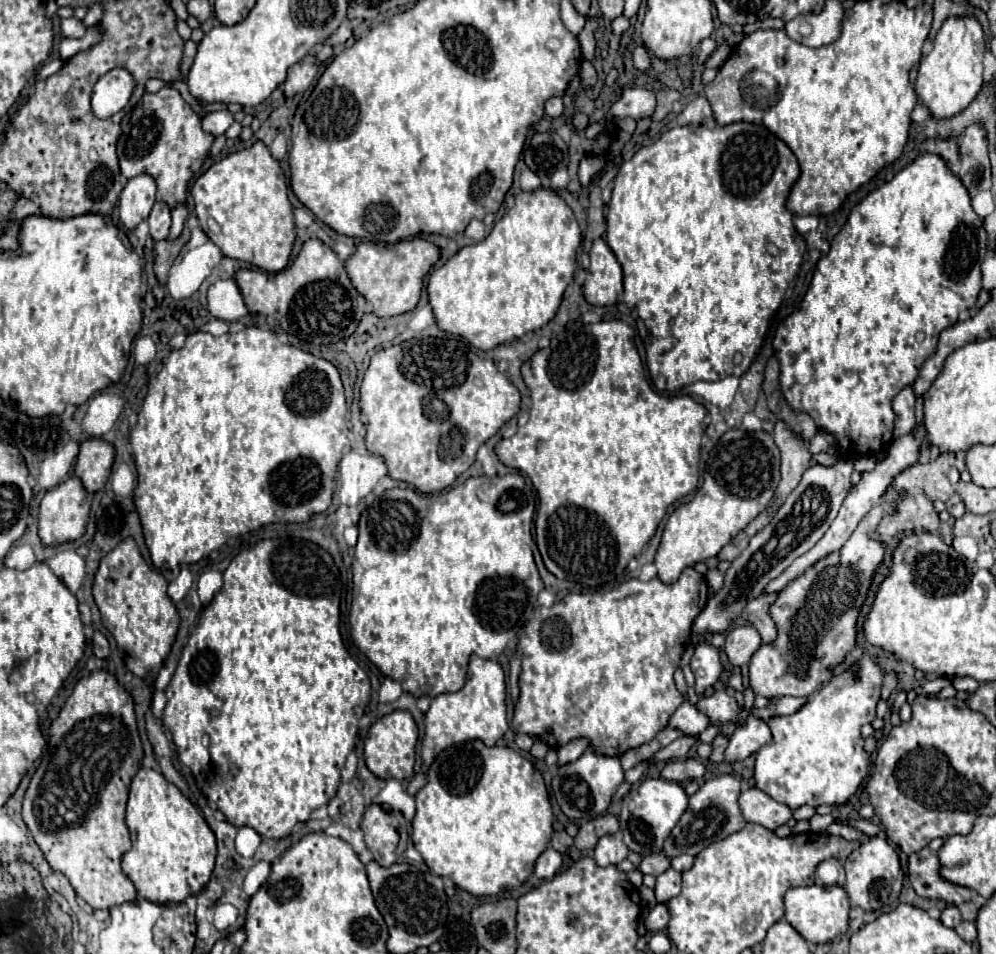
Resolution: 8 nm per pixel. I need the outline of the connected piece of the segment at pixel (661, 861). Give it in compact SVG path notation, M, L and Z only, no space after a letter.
M663 853L643 857L641 863L639 863L639 867L637 867L637 871L641 871L643 875L645 875L645 873L651 873L651 875L655 875L655 877L661 875L663 871L667 871L667 869L669 869L669 859L665 859Z

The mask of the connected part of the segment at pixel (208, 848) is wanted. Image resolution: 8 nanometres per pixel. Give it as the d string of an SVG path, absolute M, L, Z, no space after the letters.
M141 767L131 781L129 801L127 801L127 827L131 831L133 847L123 855L123 873L133 881L137 893L153 903L181 903L189 895L197 895L211 877L217 845L215 835L209 829L203 815L193 807L193 803L169 783L161 771Z

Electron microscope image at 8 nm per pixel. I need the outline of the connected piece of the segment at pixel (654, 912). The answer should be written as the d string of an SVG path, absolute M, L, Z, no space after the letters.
M657 903L657 905L651 909L645 927L647 927L647 931L665 931L667 923L669 923L669 911L667 911L667 905Z

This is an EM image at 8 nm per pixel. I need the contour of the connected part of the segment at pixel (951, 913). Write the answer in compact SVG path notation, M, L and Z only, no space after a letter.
M947 905L947 907L943 909L943 913L941 913L941 923L945 923L947 927L957 927L961 921L963 921L963 919L961 919L961 913L959 913L959 909L957 909L955 905Z

